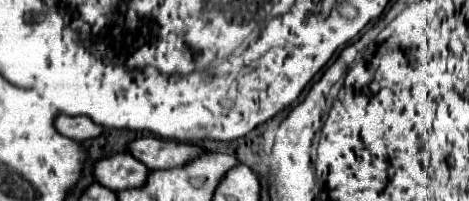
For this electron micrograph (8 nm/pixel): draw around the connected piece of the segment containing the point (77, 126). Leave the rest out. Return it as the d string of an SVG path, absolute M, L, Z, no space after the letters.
M60 115L56 119L56 129L64 137L70 137L70 139L76 139L76 141L100 137L102 131L104 131L100 125L94 125L94 121L90 121L90 117L82 117L82 115L76 115L76 117Z

